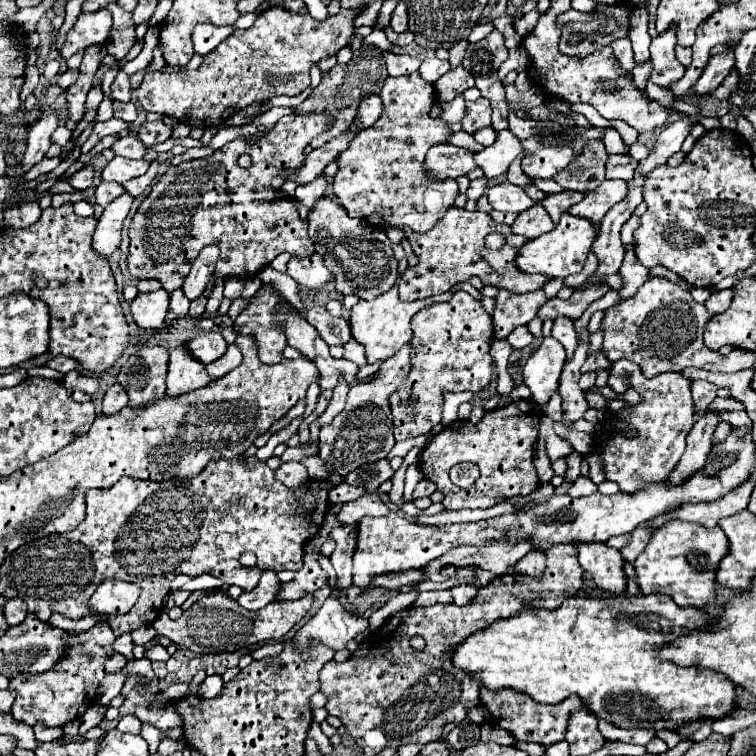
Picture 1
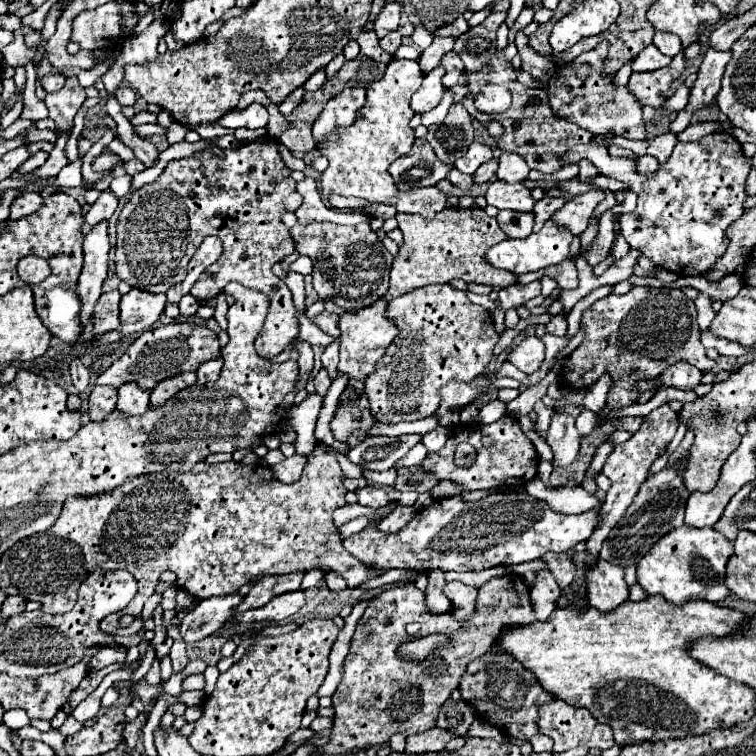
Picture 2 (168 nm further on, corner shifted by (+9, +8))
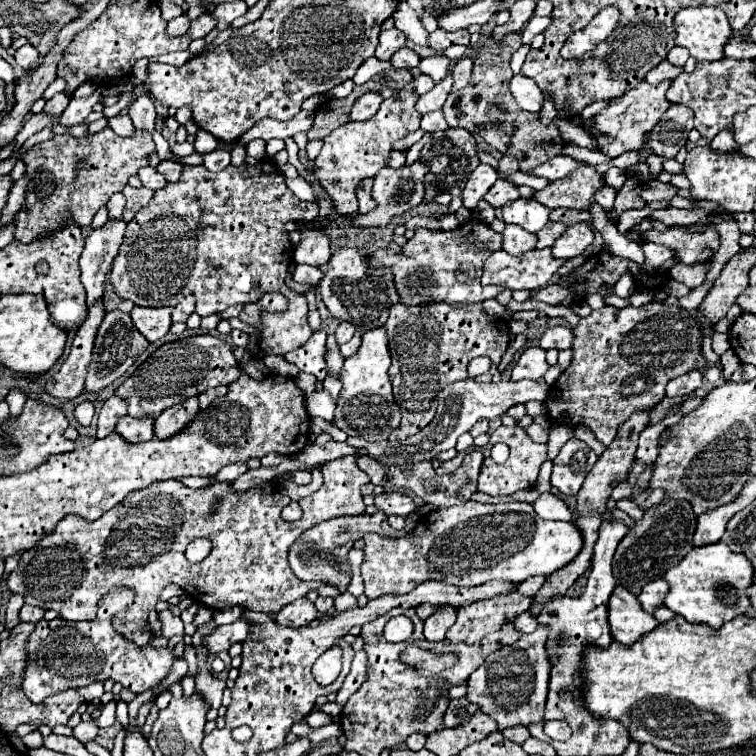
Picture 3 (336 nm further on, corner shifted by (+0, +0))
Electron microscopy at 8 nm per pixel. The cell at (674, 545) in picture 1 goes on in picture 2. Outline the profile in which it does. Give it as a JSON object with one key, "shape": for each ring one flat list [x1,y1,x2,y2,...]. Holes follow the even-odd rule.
{"shape":[[681,525,661,537,649,553,645,553,637,563,637,583,647,595,663,595,673,605,683,605,691,599,703,599,719,603,729,595,725,589,725,565,733,553,733,543,717,533,713,527,689,527]]}

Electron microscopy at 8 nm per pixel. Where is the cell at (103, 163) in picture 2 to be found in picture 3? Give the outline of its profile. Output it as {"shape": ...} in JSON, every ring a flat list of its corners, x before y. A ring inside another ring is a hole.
{"shape":[[110,127,90,137,54,135,50,141,34,145,22,153,26,175,34,181,30,181,24,205,14,217,14,239,32,243,48,233,60,231,68,221,74,221,78,227,90,227,96,211,114,193,120,193,132,175,138,175,148,165,154,151,154,141,148,131,134,131,132,137,120,137]]}

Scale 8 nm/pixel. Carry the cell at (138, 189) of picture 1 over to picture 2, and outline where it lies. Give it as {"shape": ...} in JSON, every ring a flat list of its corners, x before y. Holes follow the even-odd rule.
{"shape":[[123,175,123,177,113,179,111,185,109,185,109,189,111,189,119,199,125,197,125,195,129,193,129,189,131,189,131,175]]}

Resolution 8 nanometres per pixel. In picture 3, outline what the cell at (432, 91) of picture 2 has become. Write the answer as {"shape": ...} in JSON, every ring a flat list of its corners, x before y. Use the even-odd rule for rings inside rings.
{"shape":[[448,73,448,77,446,77,444,81,440,81,440,83,434,85,428,93,424,93,424,95,418,97,418,101,416,101,418,113,424,115,424,113,430,113,430,111,442,109,446,97,448,97,448,93,450,93,450,89,452,89,452,77,450,77,450,73]]}

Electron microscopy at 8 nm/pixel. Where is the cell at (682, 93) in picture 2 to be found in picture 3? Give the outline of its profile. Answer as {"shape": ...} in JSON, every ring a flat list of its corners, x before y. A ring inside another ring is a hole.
{"shape":[[670,105,660,117,656,127,650,131,648,143,640,151,640,163,646,163,650,151,658,157,674,159,676,153,686,145,688,133,694,127,694,113,682,105]]}

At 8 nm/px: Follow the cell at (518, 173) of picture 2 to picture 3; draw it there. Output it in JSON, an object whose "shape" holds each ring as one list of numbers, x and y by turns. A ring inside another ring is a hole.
{"shape":[[498,179,498,181,490,187,490,191,486,193,484,199,490,203,490,207,500,209,500,207,504,207,506,203,516,201,518,197,520,197,520,193,516,191,516,185,514,185,514,183,504,181,504,179]]}

